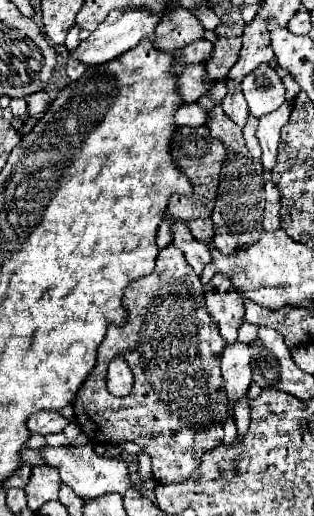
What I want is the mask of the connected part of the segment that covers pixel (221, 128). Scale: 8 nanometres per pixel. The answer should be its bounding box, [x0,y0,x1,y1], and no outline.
[206,106,266,254]

